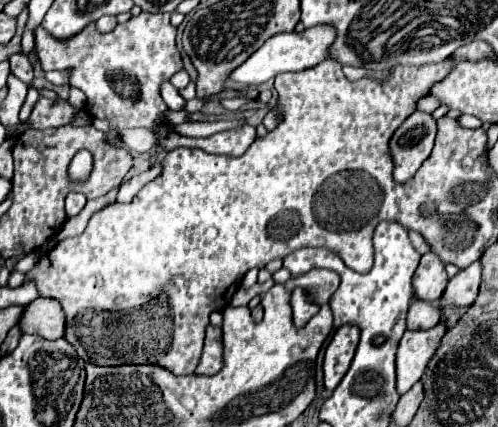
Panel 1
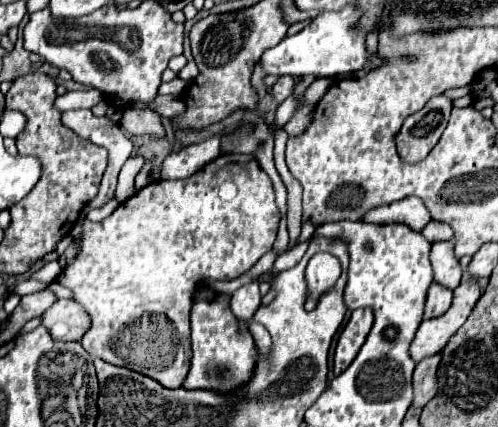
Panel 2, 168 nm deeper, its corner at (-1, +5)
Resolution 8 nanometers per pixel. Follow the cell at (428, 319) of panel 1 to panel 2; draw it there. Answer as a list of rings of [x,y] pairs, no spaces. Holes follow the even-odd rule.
[[[433,281],[429,287],[427,303],[425,303],[425,319],[443,315],[449,309],[451,299],[453,299],[453,291],[449,291],[447,287],[437,285],[437,281]]]

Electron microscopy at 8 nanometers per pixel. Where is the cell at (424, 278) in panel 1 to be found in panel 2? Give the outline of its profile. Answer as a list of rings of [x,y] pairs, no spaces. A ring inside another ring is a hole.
[[[439,241],[431,245],[431,265],[435,271],[435,281],[447,289],[455,289],[461,281],[461,265],[453,253],[453,241]]]

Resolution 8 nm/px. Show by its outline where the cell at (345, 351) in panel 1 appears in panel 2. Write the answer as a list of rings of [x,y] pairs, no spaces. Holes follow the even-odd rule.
[[[355,309],[351,313],[349,323],[345,325],[345,329],[339,335],[337,341],[337,349],[335,349],[335,359],[333,359],[333,371],[335,375],[341,375],[357,357],[359,349],[365,343],[365,337],[369,335],[373,325],[373,311],[371,309]]]

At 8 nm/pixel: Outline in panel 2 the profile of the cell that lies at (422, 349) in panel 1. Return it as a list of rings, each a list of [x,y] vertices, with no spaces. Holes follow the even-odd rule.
[[[465,277],[453,293],[453,303],[441,317],[427,319],[419,325],[419,331],[411,343],[411,357],[415,363],[431,357],[431,353],[439,353],[447,345],[449,337],[453,337],[467,321],[471,309],[481,297],[479,277]]]

